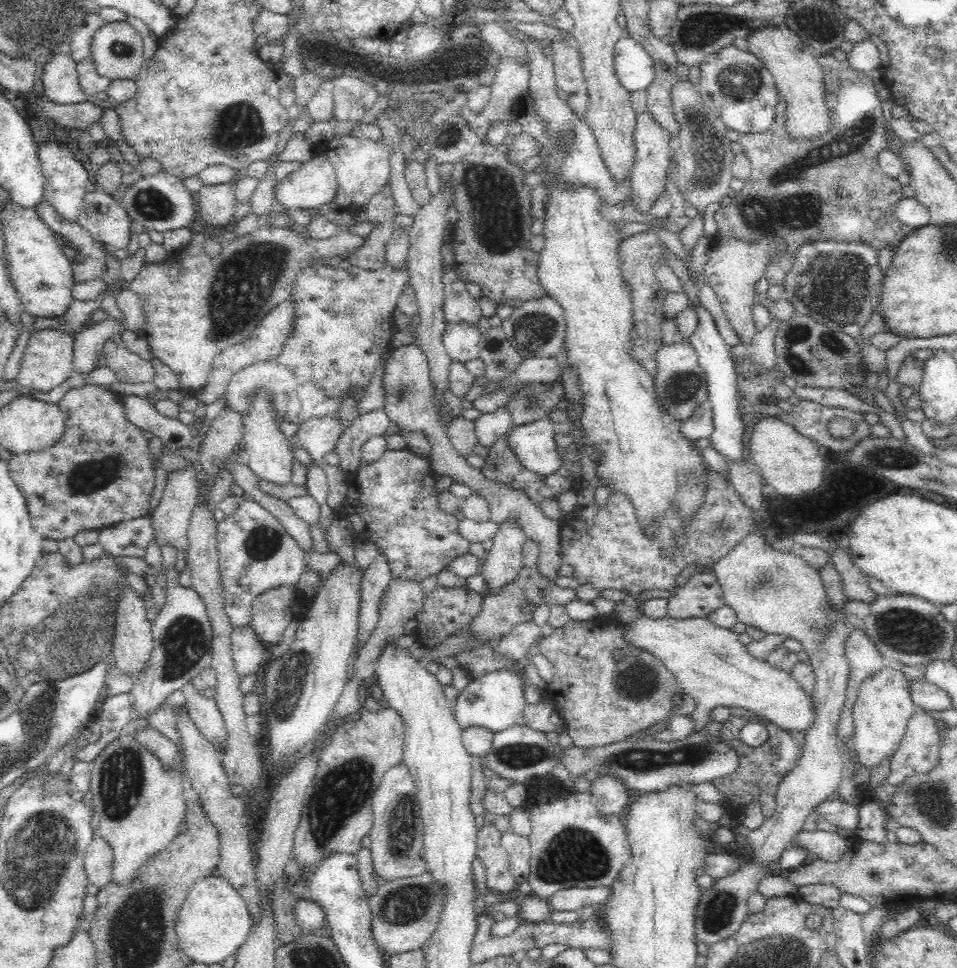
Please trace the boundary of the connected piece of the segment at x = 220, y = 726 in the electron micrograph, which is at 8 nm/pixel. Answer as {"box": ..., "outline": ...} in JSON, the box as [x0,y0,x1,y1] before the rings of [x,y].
{"box":[181,681,227,748],"outline":[[[189,681],[181,689],[186,697],[186,709],[189,718],[195,723],[198,731],[210,743],[222,743],[221,748],[227,747],[227,733],[223,716],[218,711],[215,701],[200,695],[194,684]]]}

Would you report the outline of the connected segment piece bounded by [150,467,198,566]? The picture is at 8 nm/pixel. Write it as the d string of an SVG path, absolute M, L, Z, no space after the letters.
M194 468L171 471L171 473L168 473L167 484L159 505L156 509L150 511L153 530L152 540L159 548L168 545L183 552L185 566L189 566L189 562L187 562L187 550L189 549L188 529L193 508L197 505L197 497L198 483L196 483Z

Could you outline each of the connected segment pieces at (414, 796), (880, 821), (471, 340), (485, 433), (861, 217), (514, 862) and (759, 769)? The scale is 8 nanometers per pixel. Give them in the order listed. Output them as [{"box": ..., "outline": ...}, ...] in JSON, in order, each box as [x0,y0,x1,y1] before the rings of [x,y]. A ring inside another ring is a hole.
[{"box":[369,762,427,881],"outline":[[[403,762],[388,768],[375,791],[372,800],[374,822],[369,830],[369,850],[375,876],[384,881],[418,876],[427,868],[424,860],[424,825],[418,788],[409,768]]]},{"box":[854,800,889,844],"outline":[[[875,800],[863,802],[857,807],[859,808],[858,826],[854,834],[876,844],[889,842],[886,837],[886,827],[884,827],[889,817],[884,806]]]},{"box":[442,322,481,362],"outline":[[[456,322],[446,324],[442,343],[452,361],[466,362],[478,358],[481,333],[474,323]]]},{"box":[474,406,515,449],"outline":[[[504,406],[487,413],[480,413],[480,416],[474,420],[477,443],[489,449],[494,442],[508,430],[512,430],[514,426],[515,424],[510,419],[510,413]]]},{"box":[714,54,913,285],"outline":[[[822,54],[817,57],[817,61],[821,64],[823,72],[825,73],[823,80],[826,92],[825,101],[826,106],[829,108],[831,118],[828,132],[821,137],[810,137],[809,139],[792,139],[792,137],[788,137],[786,127],[784,127],[784,122],[786,122],[786,117],[784,117],[786,107],[784,99],[779,98],[774,112],[774,122],[770,124],[768,130],[764,130],[764,132],[742,133],[737,139],[749,158],[750,175],[747,180],[744,181],[744,188],[736,192],[734,198],[732,198],[732,203],[726,208],[717,211],[714,216],[714,221],[718,225],[717,238],[736,238],[737,240],[744,240],[745,242],[762,242],[762,240],[775,238],[777,242],[781,242],[781,246],[777,247],[774,253],[771,253],[769,264],[766,270],[764,270],[764,276],[762,276],[772,285],[780,285],[784,282],[784,274],[792,268],[799,247],[809,241],[838,240],[842,242],[868,244],[871,248],[874,248],[876,252],[886,247],[890,247],[890,249],[895,252],[900,242],[913,231],[910,227],[906,226],[906,224],[897,220],[894,215],[896,204],[903,198],[903,186],[899,184],[896,179],[892,179],[884,174],[883,170],[880,169],[880,165],[876,163],[876,154],[878,154],[880,150],[886,149],[886,122],[884,117],[882,117],[882,106],[880,105],[882,101],[876,93],[876,88],[874,88],[872,80],[868,80],[865,73],[852,69],[847,61],[837,60],[834,55]]]},{"box":[501,831,531,884],"outline":[[[512,831],[501,833],[501,845],[506,849],[510,859],[511,871],[517,884],[527,880],[530,874],[531,848],[527,836],[518,836]]]},{"box":[713,715,805,827],"outline":[[[731,715],[720,734],[730,742],[732,749],[739,754],[739,765],[736,772],[713,780],[716,788],[724,794],[724,802],[728,807],[725,810],[726,824],[731,827],[742,824],[746,808],[753,801],[759,802],[765,818],[772,817],[777,808],[775,797],[778,785],[788,772],[796,766],[797,759],[802,756],[802,750],[805,746],[805,733],[780,729],[776,724],[765,719],[761,720],[757,716],[742,718]],[[758,722],[768,729],[769,736],[762,746],[752,748],[752,746],[747,746],[742,742],[740,731],[745,725]]]}]

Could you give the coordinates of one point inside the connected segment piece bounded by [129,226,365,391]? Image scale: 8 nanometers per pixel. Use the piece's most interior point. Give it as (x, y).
(196, 305)

